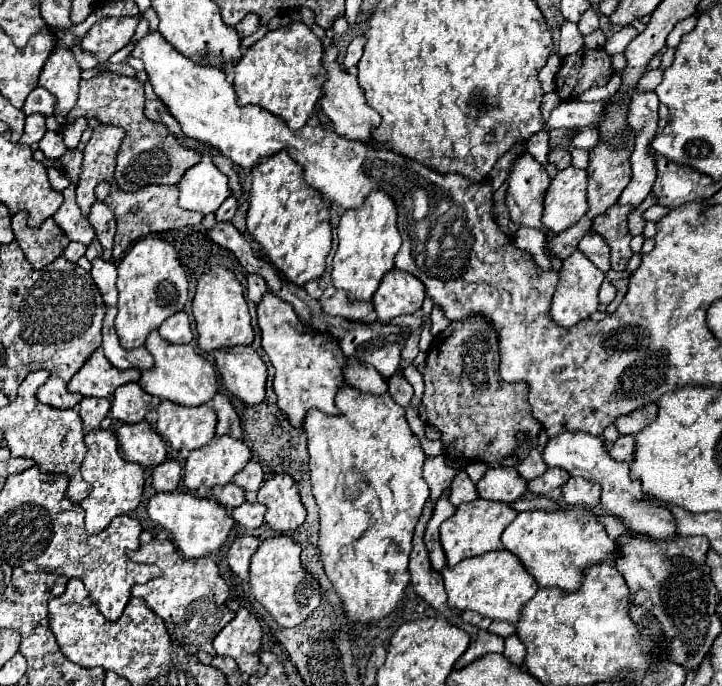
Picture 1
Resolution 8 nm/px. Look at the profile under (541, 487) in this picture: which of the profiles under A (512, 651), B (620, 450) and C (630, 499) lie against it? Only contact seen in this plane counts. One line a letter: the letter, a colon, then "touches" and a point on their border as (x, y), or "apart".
A: apart
B: apart
C: touches (561, 468)

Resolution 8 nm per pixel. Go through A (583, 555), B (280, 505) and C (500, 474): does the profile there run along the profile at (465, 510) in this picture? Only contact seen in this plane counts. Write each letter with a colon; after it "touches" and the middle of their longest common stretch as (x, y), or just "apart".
A: touches (504, 530)
B: apart
C: touches (493, 500)

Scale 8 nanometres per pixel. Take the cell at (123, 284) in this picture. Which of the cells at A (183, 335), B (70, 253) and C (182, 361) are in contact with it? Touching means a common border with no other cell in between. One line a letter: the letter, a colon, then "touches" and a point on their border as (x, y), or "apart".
A: touches (168, 317)
B: apart
C: touches (148, 334)

